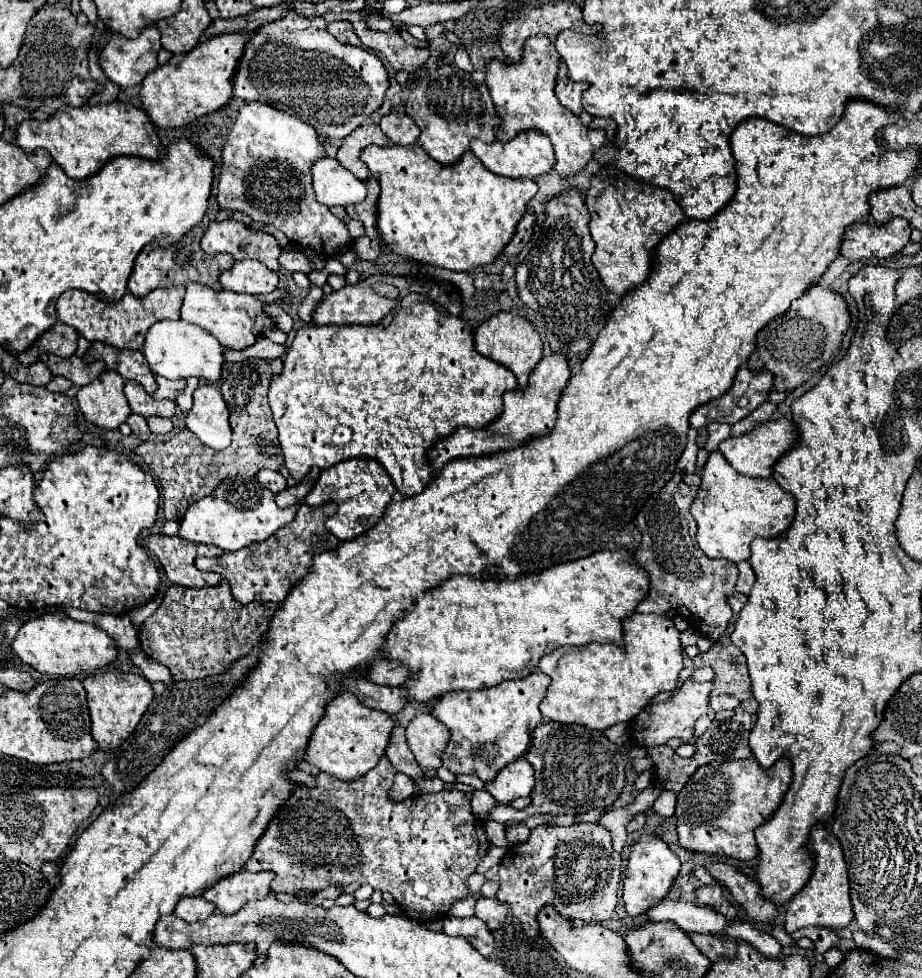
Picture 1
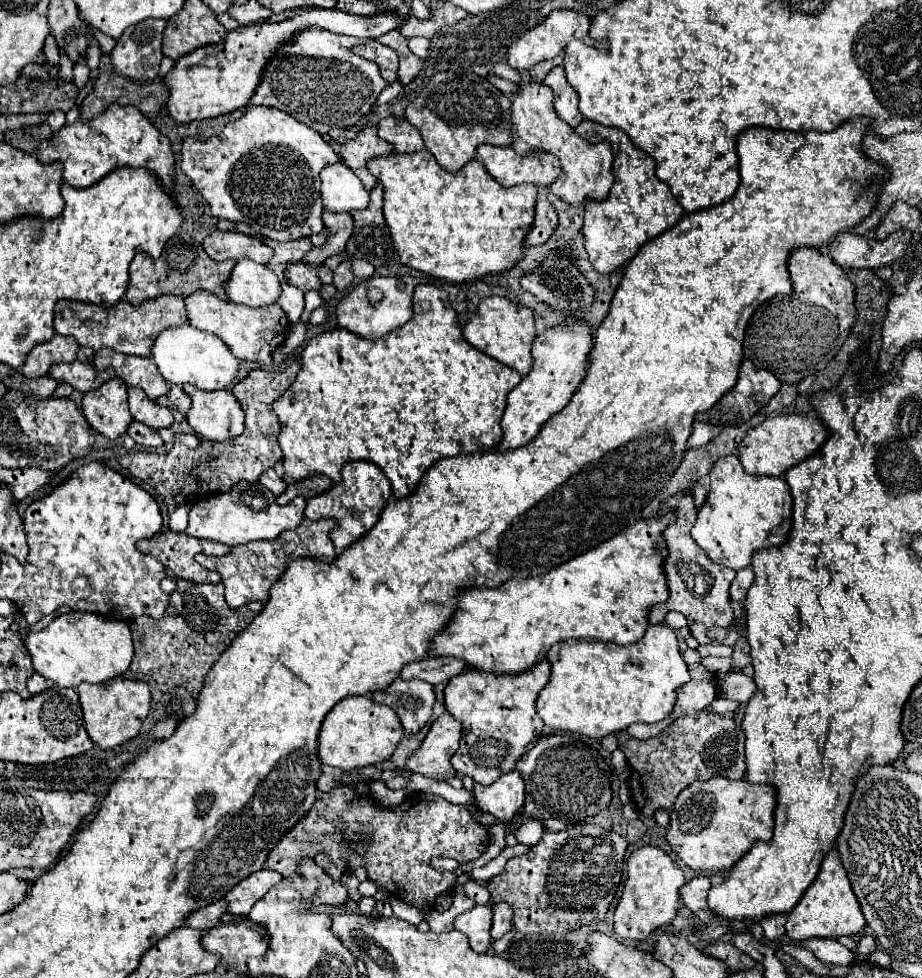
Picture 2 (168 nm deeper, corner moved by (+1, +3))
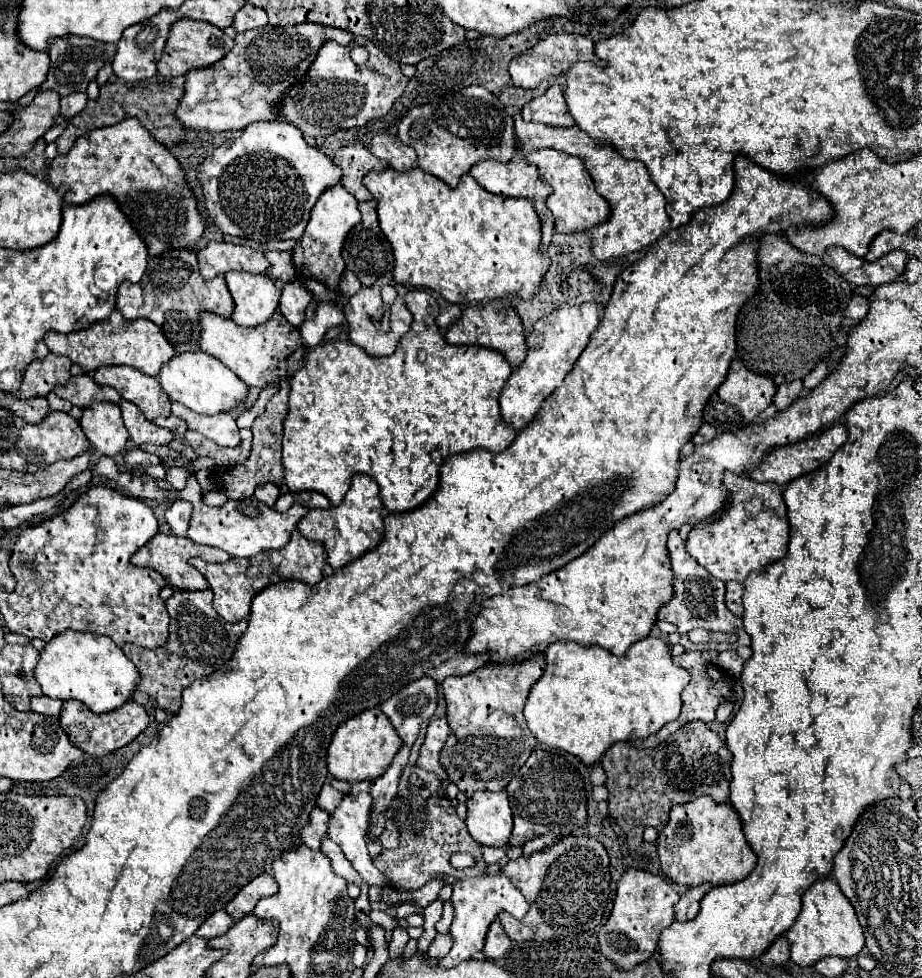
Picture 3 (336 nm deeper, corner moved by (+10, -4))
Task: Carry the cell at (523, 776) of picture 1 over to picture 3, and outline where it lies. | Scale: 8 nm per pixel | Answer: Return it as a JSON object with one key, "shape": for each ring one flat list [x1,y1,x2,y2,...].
{"shape":[[477,792,467,800,467,830,481,846,507,846,513,830,507,792]]}

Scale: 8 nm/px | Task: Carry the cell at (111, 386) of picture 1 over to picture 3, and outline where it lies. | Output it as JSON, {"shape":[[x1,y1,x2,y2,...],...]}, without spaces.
{"shape":[[95,402,93,406,85,408,81,428,91,446,105,456,123,452,129,440,119,406,109,402]]}

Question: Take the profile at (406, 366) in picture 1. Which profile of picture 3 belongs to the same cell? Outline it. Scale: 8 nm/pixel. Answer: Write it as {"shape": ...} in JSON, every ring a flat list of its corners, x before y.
{"shape":[[407,292,403,296,405,306,409,308,409,312,413,314,413,324,411,330,401,338,397,350,391,356,379,356,373,358,369,356,365,350,361,350,355,344,347,344,347,342,325,342,319,344,315,348,309,348,305,354,305,366,291,378,291,392,289,392,289,414,285,418,285,436,283,436,283,466,285,466,285,484,289,486,291,492,301,492,301,490,315,490,325,494,333,506,339,506,345,492,351,486,351,478,355,474,367,474,369,478,373,476,373,480,379,484,379,494,381,500,385,504,385,508,389,512,409,512,419,508,421,504,425,504,433,492,437,490,439,484,439,468,441,464,453,456,453,454,461,454,461,452,469,452,475,448,487,448,493,452,505,450,517,436,517,432,507,426,507,422,503,420,501,412,499,412,499,392,505,386,509,374,511,374,511,366,505,360,505,356,501,352,483,348,483,346,451,346,445,342,445,338,439,334,439,328,435,324,435,316,439,314,439,306,437,300,427,294,427,292]]}

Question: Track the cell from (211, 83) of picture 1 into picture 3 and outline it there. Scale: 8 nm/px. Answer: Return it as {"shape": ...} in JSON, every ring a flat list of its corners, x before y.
{"shape":[[317,24,265,26,237,34,233,50,221,62,205,70,187,72,185,96,179,102,177,118,187,128,207,132,243,130,243,126,253,122,277,120,285,94,305,76,305,70,317,58,317,50,329,40,351,44,353,34]]}

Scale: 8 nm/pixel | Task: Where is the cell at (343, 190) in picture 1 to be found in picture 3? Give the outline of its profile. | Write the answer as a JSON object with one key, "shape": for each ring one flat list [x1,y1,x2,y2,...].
{"shape":[[337,184,321,194,321,198,317,200,317,204,311,210,311,220,305,228,303,238,293,248,293,264,295,264,297,280,313,294,313,298,317,302,315,316,311,320,305,320,299,328,301,338,307,346,321,344,321,340,329,328,347,324,341,304,339,304,341,302,339,300,339,280,345,272,345,260,343,260,341,252,343,252,345,236,359,220,361,220,361,214,357,210,357,200,341,184]]}

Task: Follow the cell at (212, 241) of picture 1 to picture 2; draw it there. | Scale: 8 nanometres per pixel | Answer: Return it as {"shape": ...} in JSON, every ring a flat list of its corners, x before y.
{"shape":[[216,229,214,233,210,233,204,243,202,243,204,251,208,253,208,257,212,257,214,261,226,261,226,259,254,259,256,263,266,265,268,259,272,257,272,247,262,243,256,237,238,233,238,231,220,231]]}

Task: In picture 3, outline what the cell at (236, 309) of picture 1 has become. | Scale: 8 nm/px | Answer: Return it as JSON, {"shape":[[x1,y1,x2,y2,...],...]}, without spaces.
{"shape":[[279,310,273,314,273,318,265,326,255,326,255,328,237,326,233,320,203,312,199,344,203,352,221,360,247,386,253,386,253,388,265,388,269,384,277,384,279,380,289,380,305,364,305,350,307,350,307,346,301,342,299,330,291,326]]}

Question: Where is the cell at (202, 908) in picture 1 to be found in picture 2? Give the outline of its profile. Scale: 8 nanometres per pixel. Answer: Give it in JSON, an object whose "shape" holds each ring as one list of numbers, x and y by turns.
{"shape":[[218,899,218,903,210,903,206,907,200,907,198,911,192,911,186,917,186,925,192,929,200,929,200,931,208,931,212,927,216,927,220,923,222,913,226,913,226,901]]}

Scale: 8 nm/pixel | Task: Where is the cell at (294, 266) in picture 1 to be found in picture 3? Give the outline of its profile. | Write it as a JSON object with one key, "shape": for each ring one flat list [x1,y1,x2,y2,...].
{"shape":[[291,282,283,286,279,310,297,328,305,320,305,308,309,306,309,302,311,302,309,290,303,288,299,282]]}

